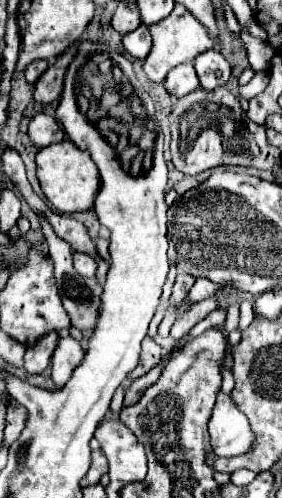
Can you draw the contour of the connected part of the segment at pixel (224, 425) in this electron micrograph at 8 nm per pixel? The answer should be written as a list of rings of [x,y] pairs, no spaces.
[[[222,391],[217,394],[209,420],[209,435],[213,452],[223,458],[247,454],[255,442],[249,420]]]

